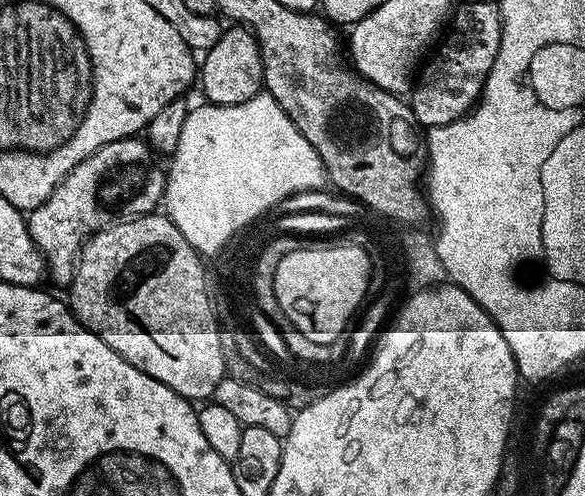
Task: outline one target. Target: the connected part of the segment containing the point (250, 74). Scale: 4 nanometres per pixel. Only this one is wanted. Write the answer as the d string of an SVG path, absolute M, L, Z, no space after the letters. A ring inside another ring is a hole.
M228 26L221 31L218 42L203 53L198 68L198 88L204 91L203 99L210 104L234 106L254 98L264 82L264 67L260 57L260 47L255 36L243 26Z

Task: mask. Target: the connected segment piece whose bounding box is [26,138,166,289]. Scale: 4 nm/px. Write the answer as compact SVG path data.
M140 138L110 142L90 158L78 162L62 178L62 182L42 202L42 206L27 213L26 223L30 238L44 256L46 276L58 287L67 289L76 270L76 262L85 240L111 224L146 216L161 207L166 183L166 168L159 164L157 153Z

